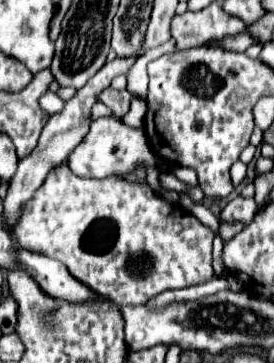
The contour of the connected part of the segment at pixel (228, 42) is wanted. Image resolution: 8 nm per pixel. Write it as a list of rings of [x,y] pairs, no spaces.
[[[238,35],[238,37],[224,37],[222,41],[210,41],[210,47],[222,47],[222,49],[230,49],[230,51],[246,51],[254,41],[250,39],[250,35]]]

